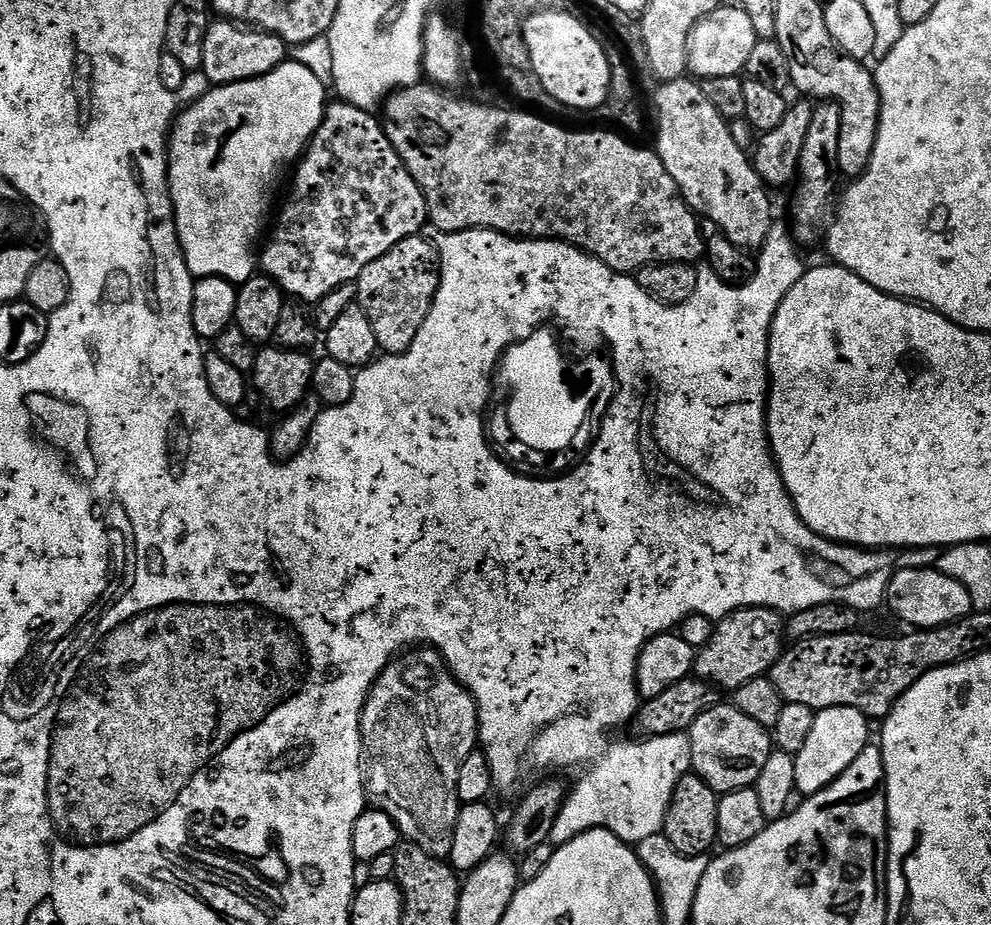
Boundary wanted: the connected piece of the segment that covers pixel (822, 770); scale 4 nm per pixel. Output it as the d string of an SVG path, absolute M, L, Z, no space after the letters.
M853 708L819 709L814 718L814 727L810 729L810 738L806 738L806 746L802 746L802 750L795 756L796 790L807 798L838 779L846 766L850 766L850 762L854 762L854 758L858 758L858 754L862 754L862 750L870 743L868 724L869 717Z

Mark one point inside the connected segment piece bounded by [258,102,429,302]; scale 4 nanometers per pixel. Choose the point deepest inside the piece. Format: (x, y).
(352, 200)

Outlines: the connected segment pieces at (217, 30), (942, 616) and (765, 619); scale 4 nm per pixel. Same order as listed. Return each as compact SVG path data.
M216 18L206 30L206 46L202 46L202 71L206 74L209 85L237 84L270 74L270 70L285 63L289 55L287 52L290 52L289 45L273 32L253 30L230 20Z
M897 567L890 578L886 608L889 608L909 629L941 628L950 622L958 622L972 613L973 606L970 594L966 594L966 586L962 582L954 582L954 578L943 576L931 568Z
M739 608L718 621L710 642L706 642L706 646L697 651L695 675L720 690L735 690L738 686L746 686L746 682L771 673L778 658L786 651L784 640L786 641L786 620L781 613L772 608Z

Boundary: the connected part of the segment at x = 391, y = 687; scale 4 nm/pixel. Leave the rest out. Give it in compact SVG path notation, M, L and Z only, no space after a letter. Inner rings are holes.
M417 646L388 664L376 679L364 703L360 733L366 757L367 803L390 814L407 843L422 846L431 856L447 858L450 846L454 846L454 826L462 807L458 798L458 770L462 770L462 762L478 748L480 719L475 698L456 681L435 648Z

